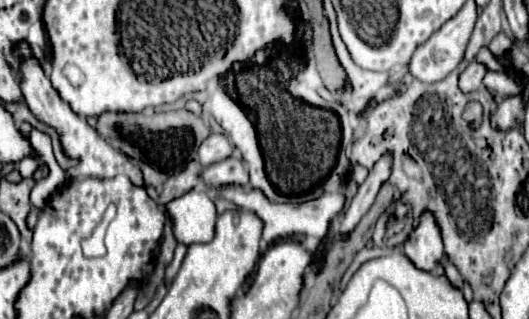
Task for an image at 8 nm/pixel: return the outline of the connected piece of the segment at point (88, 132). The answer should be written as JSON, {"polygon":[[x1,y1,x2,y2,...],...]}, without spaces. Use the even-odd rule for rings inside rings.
{"polygon":[[26,43,18,45,16,51,20,57,24,57,24,63,20,65,20,87,22,87,22,95,24,101,28,105,28,109,34,113,34,117,38,121,42,121,44,125,56,129,58,137,60,137,60,145,62,151,68,159,78,159,78,173,82,177,96,177,96,179,112,179,116,175,126,175,134,185,144,187,144,179,142,179,142,171,138,165,134,165,126,155,118,153,114,147,110,147,88,123,86,119,80,119,76,113,72,113,72,109,68,107,68,103,64,103,58,93,54,91,50,79,46,77,46,73,40,69,38,61,30,57,30,49]]}

